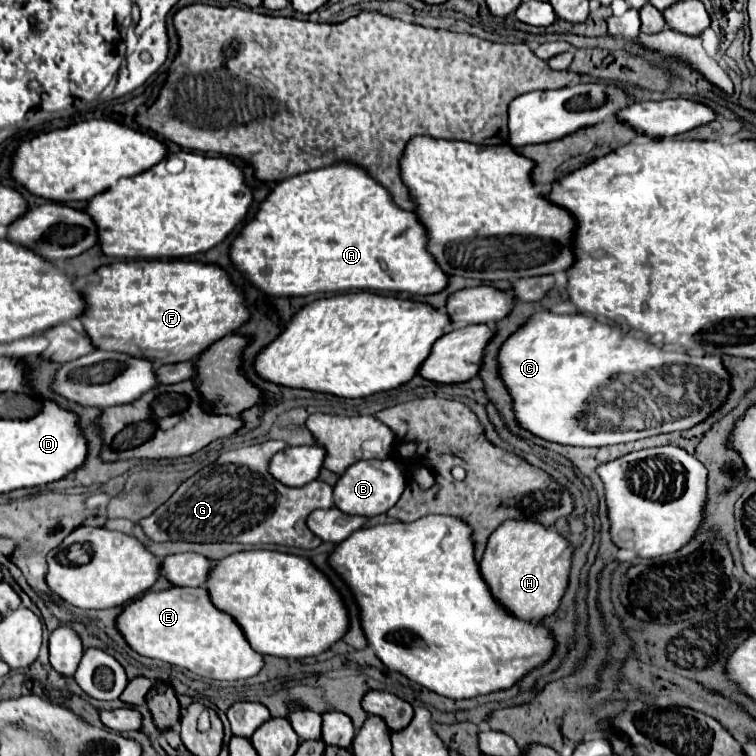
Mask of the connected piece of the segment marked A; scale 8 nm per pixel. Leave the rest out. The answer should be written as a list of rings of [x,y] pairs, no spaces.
[[[338,161],[338,163],[332,163],[330,167],[308,171],[278,183],[270,193],[270,197],[260,205],[258,215],[234,239],[230,257],[234,265],[240,271],[244,271],[246,277],[268,295],[312,295],[312,293],[326,293],[326,291],[406,291],[414,295],[430,295],[430,293],[442,291],[448,285],[448,275],[440,269],[440,265],[436,265],[436,259],[432,257],[432,253],[428,253],[428,233],[422,221],[418,219],[418,215],[396,207],[392,195],[384,185],[372,179],[372,175],[366,173],[364,167],[356,167],[356,163],[348,163],[348,161],[346,163]]]

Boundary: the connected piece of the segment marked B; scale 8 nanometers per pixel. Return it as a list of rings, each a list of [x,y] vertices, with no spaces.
[[[370,459],[370,461],[356,461],[336,483],[334,487],[334,501],[336,507],[348,515],[366,515],[374,517],[386,513],[402,495],[404,491],[404,471],[402,465],[394,459]]]

